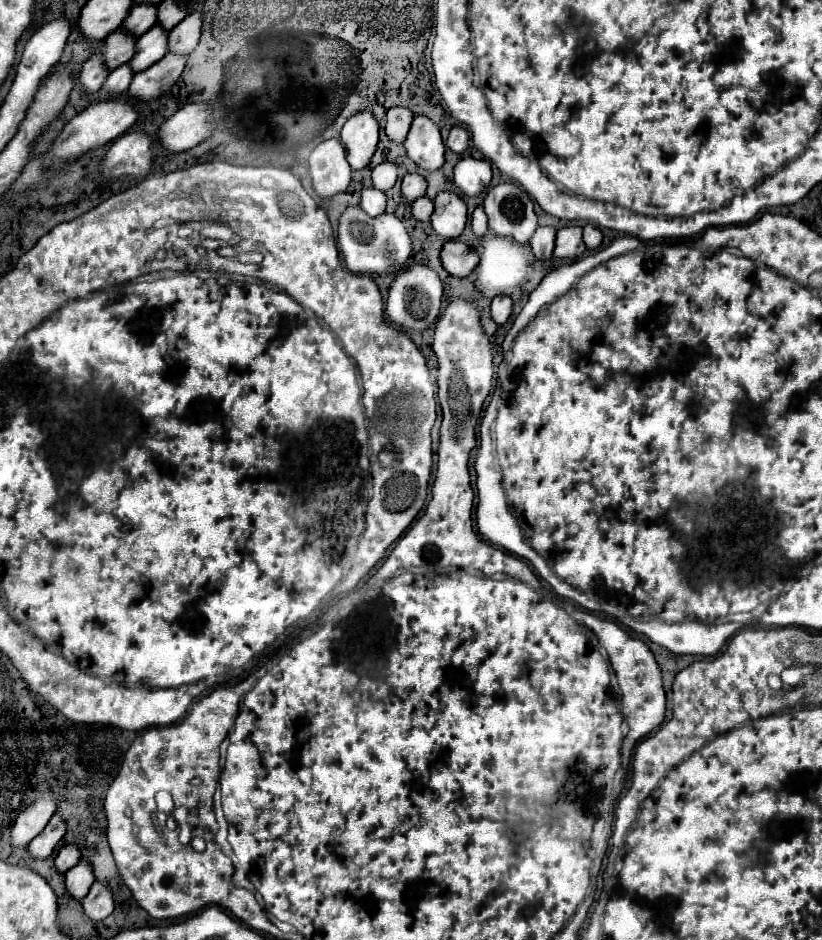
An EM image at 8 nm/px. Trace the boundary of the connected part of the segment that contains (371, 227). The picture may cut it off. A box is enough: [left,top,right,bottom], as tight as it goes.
[338,206,412,274]

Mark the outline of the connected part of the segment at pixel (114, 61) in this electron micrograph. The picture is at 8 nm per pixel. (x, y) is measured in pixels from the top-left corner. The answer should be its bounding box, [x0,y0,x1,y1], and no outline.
[102,28,138,70]

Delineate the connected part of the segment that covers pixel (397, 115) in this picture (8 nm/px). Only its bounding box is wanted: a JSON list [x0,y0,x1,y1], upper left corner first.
[386,106,414,142]

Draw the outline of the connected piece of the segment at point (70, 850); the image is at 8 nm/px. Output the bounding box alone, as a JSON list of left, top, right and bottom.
[56,844,80,874]

